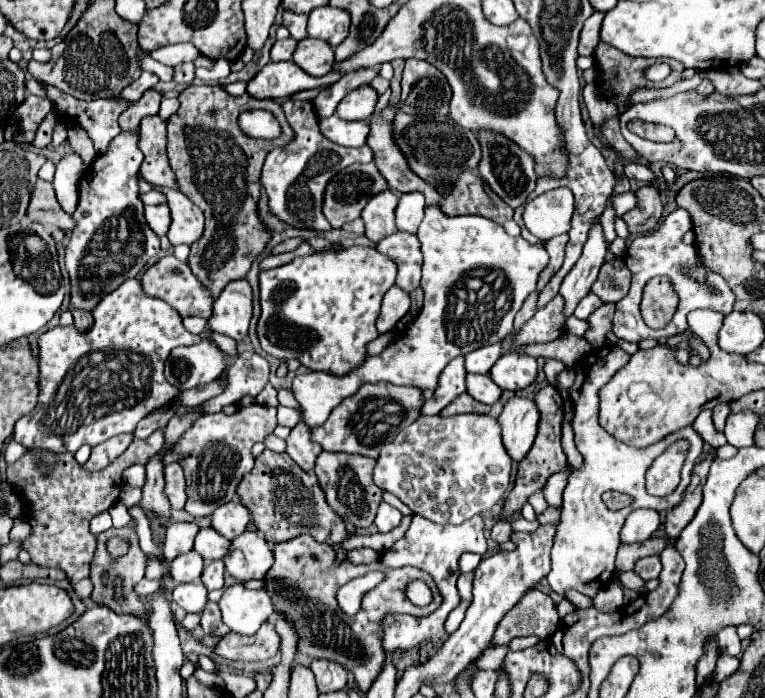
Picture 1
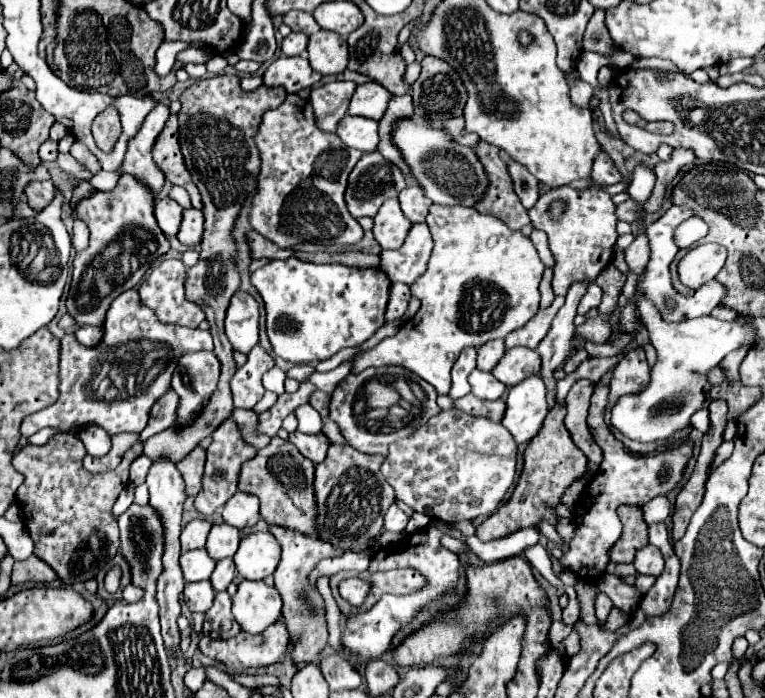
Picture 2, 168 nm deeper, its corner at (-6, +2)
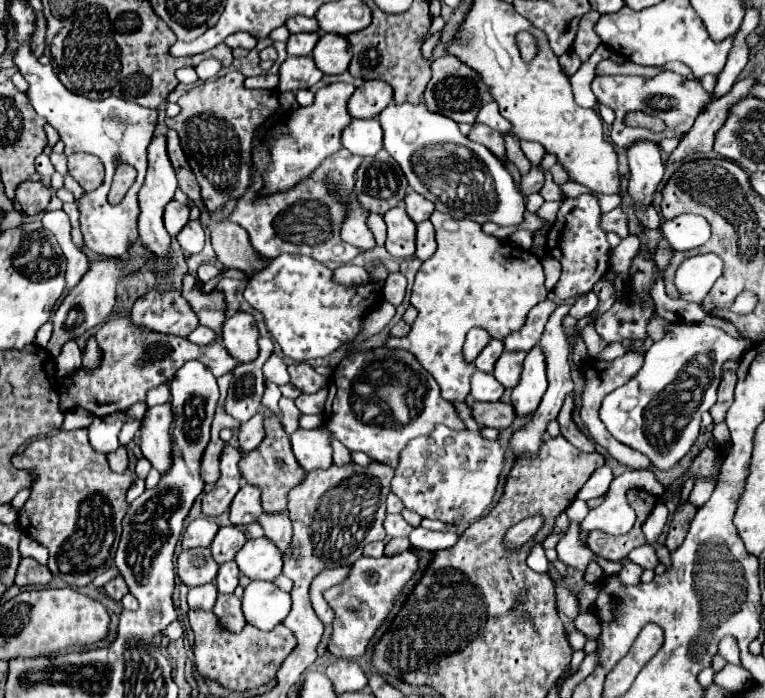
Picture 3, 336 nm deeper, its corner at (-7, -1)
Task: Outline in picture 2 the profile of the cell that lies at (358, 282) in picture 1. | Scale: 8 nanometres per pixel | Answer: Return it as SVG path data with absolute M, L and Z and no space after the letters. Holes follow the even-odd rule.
M290 255L284 261L270 261L260 267L250 277L252 287L260 293L266 307L266 329L272 349L278 357L292 363L324 361L344 347L356 347L366 341L378 327L386 323L384 311L388 303L390 279L380 269L356 269L346 265L316 265L310 261L300 261Z

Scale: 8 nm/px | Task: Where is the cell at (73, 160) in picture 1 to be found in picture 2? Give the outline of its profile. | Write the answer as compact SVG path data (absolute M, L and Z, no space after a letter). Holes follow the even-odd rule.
M76 217L74 231L72 231L72 247L76 251L82 251L82 249L86 249L86 245L88 245L88 227L84 225L84 221L80 221Z

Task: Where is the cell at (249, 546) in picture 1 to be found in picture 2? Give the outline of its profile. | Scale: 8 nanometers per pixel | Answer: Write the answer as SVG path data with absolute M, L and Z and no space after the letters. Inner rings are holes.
M268 531L246 535L234 555L236 571L244 579L266 579L276 571L278 561L280 545Z

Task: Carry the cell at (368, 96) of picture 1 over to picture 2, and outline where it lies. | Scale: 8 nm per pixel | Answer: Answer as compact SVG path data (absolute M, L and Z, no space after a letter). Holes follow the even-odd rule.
M368 81L356 87L348 113L380 121L384 117L384 111L390 99L392 99L392 93L386 87L378 85L376 81Z

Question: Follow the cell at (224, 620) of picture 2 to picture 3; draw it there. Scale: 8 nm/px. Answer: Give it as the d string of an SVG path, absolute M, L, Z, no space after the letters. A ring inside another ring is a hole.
M219 594L213 614L217 616L219 624L227 628L229 632L241 632L241 628L245 626L243 612L241 612L241 600L233 594Z

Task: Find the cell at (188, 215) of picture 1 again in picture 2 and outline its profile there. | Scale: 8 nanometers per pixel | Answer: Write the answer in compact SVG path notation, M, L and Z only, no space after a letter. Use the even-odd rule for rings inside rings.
M198 209L184 211L184 219L178 231L178 241L188 247L198 247L204 233L204 215Z

